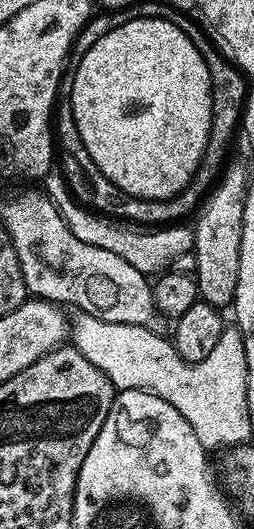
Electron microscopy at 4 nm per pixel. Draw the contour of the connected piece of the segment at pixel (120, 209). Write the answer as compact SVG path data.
M59 86L56 103L57 107L53 112L52 119L56 124L57 142L60 144L61 150L63 147L74 158L75 165L86 174L86 179L90 182L90 191L94 194L95 205L93 204L93 206L103 216L105 216L104 214L115 215L118 218L115 220L129 221L131 224L141 225L146 229L157 229L185 220L187 218L185 215L193 216L201 208L204 200L214 190L224 170L224 157L214 155L214 151L206 151L206 156L202 158L202 163L199 165L197 173L194 174L194 179L179 195L173 195L170 199L141 199L125 195L116 185L112 185L112 181L108 181L108 177L104 177L104 173L100 173L100 169L96 169L92 157L88 157L88 149L84 149L84 141L80 141L80 133L74 124L69 86Z

